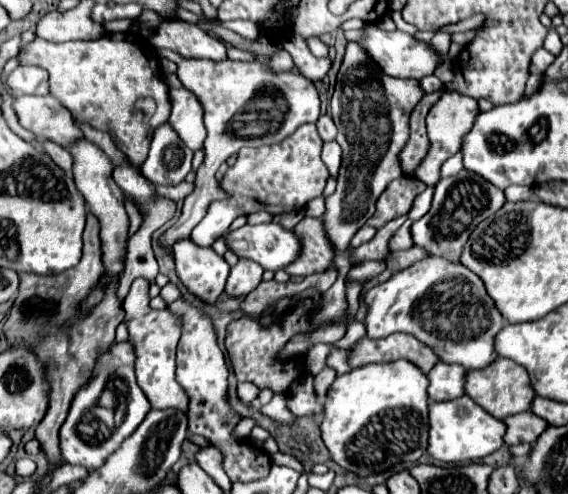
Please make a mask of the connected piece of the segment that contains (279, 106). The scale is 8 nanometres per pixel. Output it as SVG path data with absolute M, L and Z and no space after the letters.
M169 49L158 51L159 56L166 57L178 65L178 77L184 83L186 89L190 89L200 103L204 105L204 125L206 125L206 141L204 141L204 161L198 167L198 177L196 177L196 189L184 199L182 215L178 221L166 229L158 243L166 249L174 247L174 241L182 237L190 237L190 231L200 223L200 219L206 215L206 209L212 201L216 199L226 199L228 193L222 189L215 174L218 167L238 153L242 147L262 147L262 145L274 145L290 137L294 129L298 129L304 123L316 123L320 115L320 101L318 101L318 91L312 81L306 81L300 73L292 71L294 63L292 57L280 49L276 51L268 67L254 61L254 63L244 63L244 61L202 61L202 59L184 59L178 53Z

